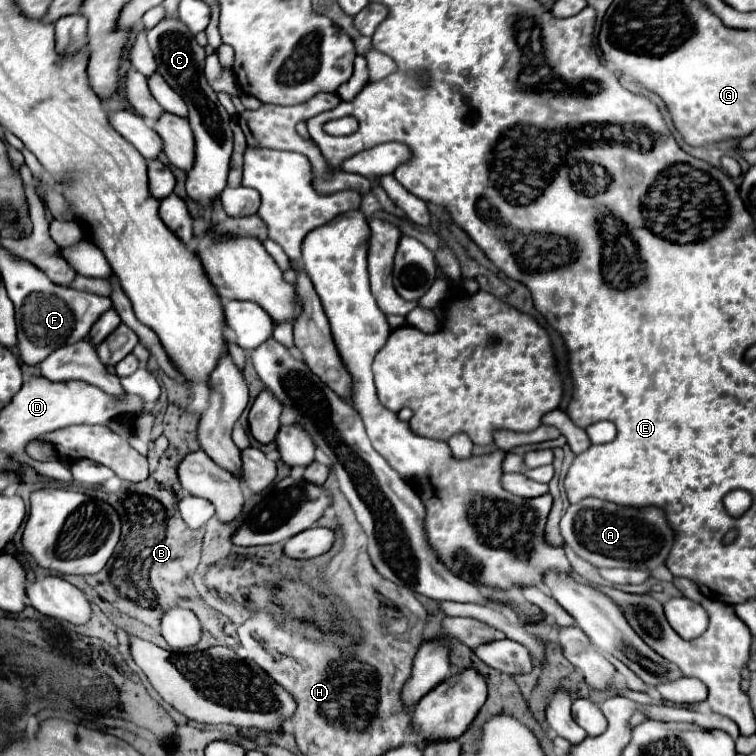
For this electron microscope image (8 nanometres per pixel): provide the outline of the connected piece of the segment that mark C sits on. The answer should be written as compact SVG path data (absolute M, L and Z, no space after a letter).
M165 16L155 28L147 32L149 46L155 54L157 70L165 78L165 82L187 102L189 108L189 124L195 134L195 162L191 170L187 172L187 194L195 202L207 202L215 200L223 188L227 186L227 172L229 172L229 158L233 150L233 132L231 132L231 116L227 110L219 104L217 92L209 86L205 74L203 74L203 62L205 62L205 50L197 44L195 36L187 26L183 26L181 20Z

